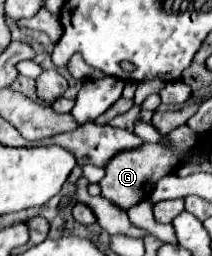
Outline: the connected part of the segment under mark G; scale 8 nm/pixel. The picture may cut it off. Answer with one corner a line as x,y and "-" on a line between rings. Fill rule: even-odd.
183,125
173,130
166,136
166,142
158,142
158,144
146,144
138,150
130,150
130,152
120,152
118,156
114,156
110,160
110,164
106,164
106,176
100,180
100,188
102,188
102,196
106,200
110,200
112,204
116,204
122,210
132,208
138,202
144,202
150,198
150,192
154,190
156,182
166,176
172,168
178,166
180,156
187,149
193,147
196,143
195,133
188,125

